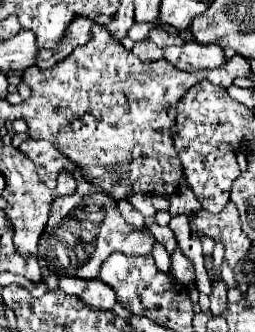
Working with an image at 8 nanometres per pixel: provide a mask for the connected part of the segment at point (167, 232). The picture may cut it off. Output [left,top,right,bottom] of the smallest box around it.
[148,223,178,255]

